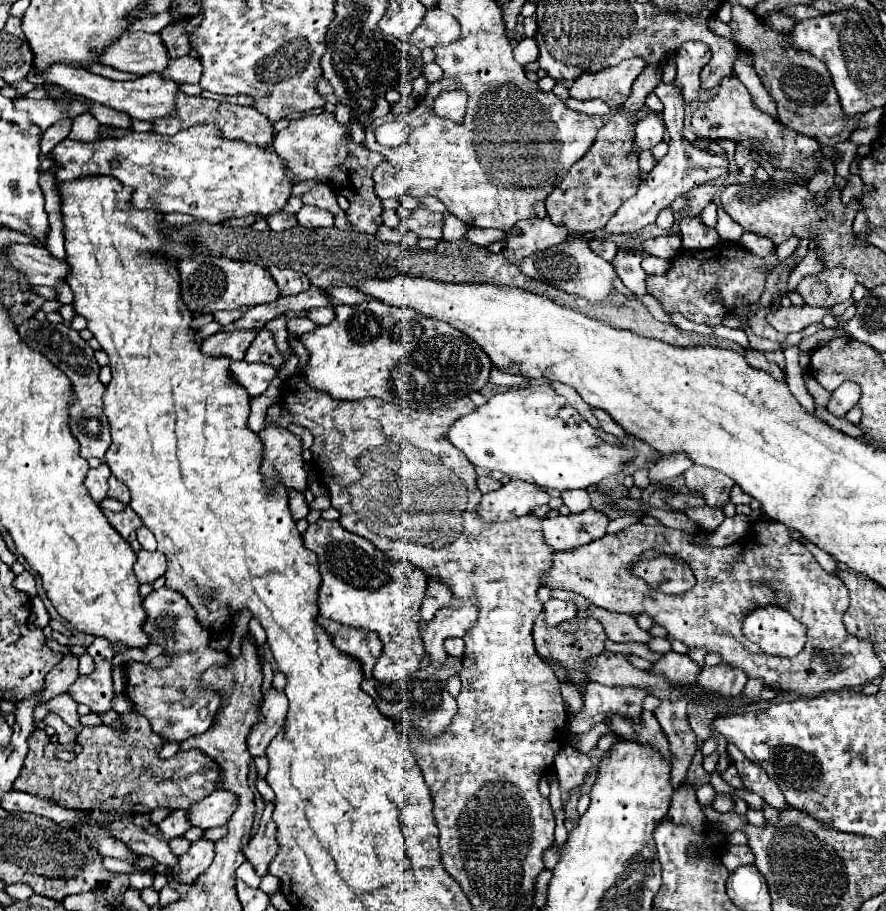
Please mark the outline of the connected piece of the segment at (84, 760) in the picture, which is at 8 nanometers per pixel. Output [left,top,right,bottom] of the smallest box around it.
[13,711,217,817]

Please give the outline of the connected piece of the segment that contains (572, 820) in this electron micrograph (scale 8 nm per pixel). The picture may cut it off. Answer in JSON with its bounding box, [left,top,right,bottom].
[565,791,581,831]

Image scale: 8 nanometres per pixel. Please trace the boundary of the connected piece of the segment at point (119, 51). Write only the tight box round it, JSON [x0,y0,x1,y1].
[99,33,169,75]

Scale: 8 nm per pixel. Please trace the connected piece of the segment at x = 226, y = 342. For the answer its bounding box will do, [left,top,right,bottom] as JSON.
[201,331,257,361]

